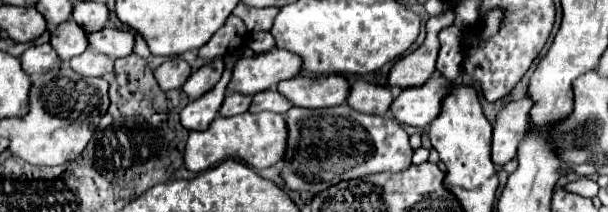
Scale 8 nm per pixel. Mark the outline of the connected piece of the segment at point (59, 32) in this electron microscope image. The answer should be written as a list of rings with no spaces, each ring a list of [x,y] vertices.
[[[72,19],[54,27],[50,33],[50,45],[54,47],[54,51],[62,61],[70,61],[72,57],[84,53],[88,47],[86,39],[88,37],[82,31],[82,27],[78,27],[78,23],[74,23]]]

